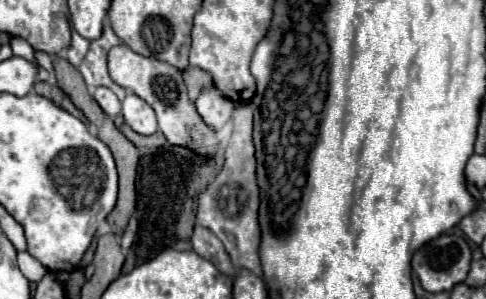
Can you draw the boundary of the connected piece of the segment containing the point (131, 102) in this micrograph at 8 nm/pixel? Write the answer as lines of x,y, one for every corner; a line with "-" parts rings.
127,94
127,98
123,100
123,118
125,122
143,136
151,136
157,132
157,116
153,112
153,108
141,100
137,94

